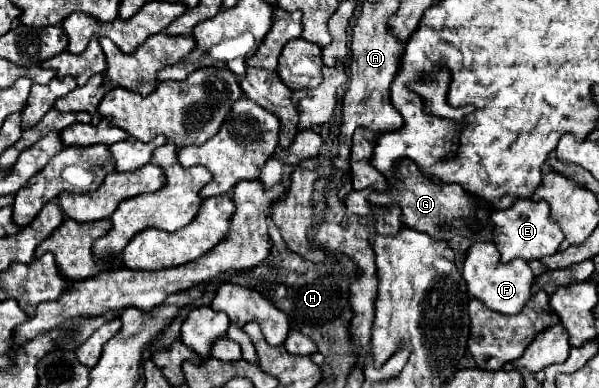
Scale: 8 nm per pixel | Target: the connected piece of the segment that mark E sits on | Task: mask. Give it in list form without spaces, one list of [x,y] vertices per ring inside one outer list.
[[[519,198],[511,208],[497,210],[491,214],[493,224],[493,242],[501,254],[501,262],[509,262],[513,258],[533,260],[551,256],[557,252],[559,244],[563,242],[561,228],[557,226],[557,220],[551,216],[551,206],[545,200],[531,200],[531,198]]]

